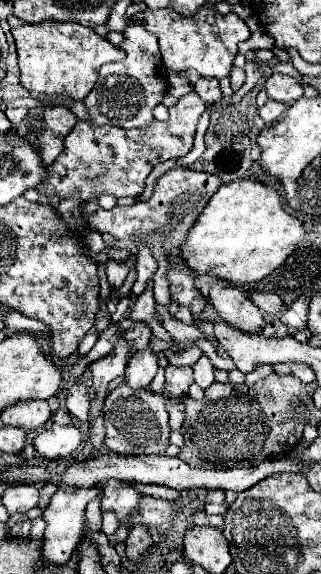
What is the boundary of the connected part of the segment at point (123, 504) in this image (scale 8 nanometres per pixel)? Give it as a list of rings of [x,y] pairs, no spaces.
[[[109,480],[105,484],[105,496],[101,500],[101,512],[115,512],[119,526],[131,528],[131,516],[137,514],[139,502],[143,494],[135,490],[129,482],[119,482],[119,480]]]

